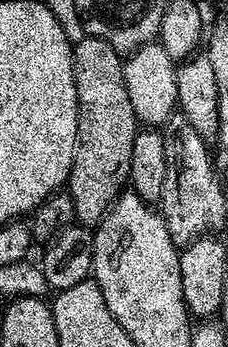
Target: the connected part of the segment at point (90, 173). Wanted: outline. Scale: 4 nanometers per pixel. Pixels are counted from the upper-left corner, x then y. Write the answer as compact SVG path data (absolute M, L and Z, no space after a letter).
M84 36L71 50L73 79L77 87L79 122L73 167L67 177L66 192L73 199L75 220L84 227L99 224L128 184L129 159L133 159L133 139L137 122L129 91L125 91L124 58L105 39Z

